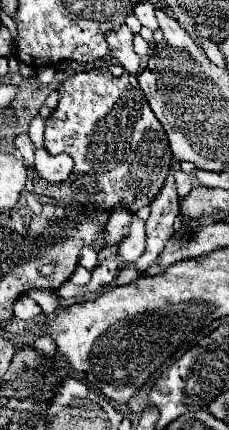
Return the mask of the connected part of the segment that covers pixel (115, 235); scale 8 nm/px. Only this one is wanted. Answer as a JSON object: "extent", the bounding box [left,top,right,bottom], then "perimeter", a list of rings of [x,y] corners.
{"extent":[104,207,132,247],"perimeter":[[[118,207],[116,211],[110,213],[110,219],[108,219],[108,225],[104,227],[104,247],[112,247],[112,245],[118,245],[124,235],[128,233],[128,221],[132,219],[132,213],[128,213],[124,207]]]}

